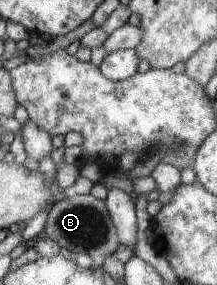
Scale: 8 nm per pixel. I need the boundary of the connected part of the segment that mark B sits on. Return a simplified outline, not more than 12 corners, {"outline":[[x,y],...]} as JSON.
{"outline":[[66,196],[41,234],[97,267],[119,248],[105,200]]}

